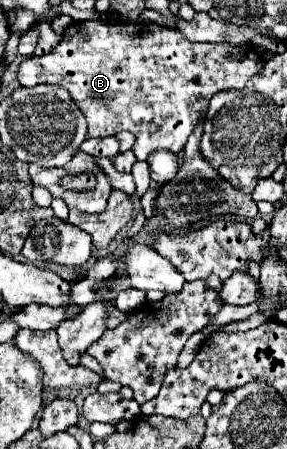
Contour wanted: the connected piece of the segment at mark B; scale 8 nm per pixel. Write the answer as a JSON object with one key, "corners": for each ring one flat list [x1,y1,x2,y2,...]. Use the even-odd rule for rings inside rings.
{"corners":[[82,21,68,27,58,47,46,55,28,57,18,69,18,81,24,87,38,83,50,83,66,87,78,109,86,115,88,137,116,135,118,131,130,131,136,141,132,145,134,155,144,161,152,151,166,149,180,153,186,139,204,117,210,99,222,89,240,89,246,81,256,75,264,59,252,45,230,45,230,43,192,43,182,37,180,31,160,27,150,21]]}

